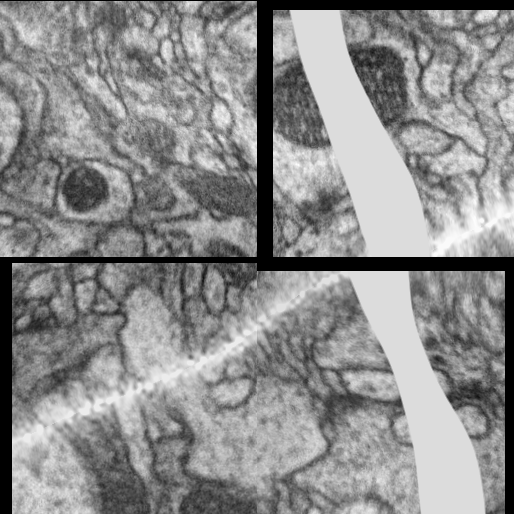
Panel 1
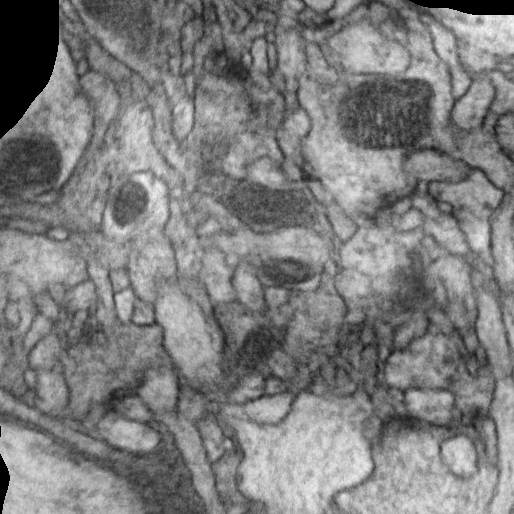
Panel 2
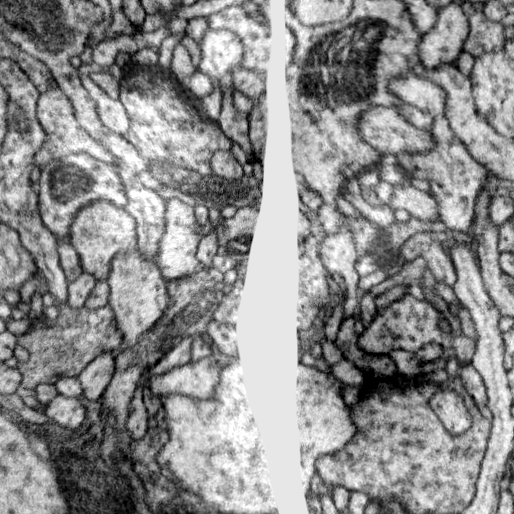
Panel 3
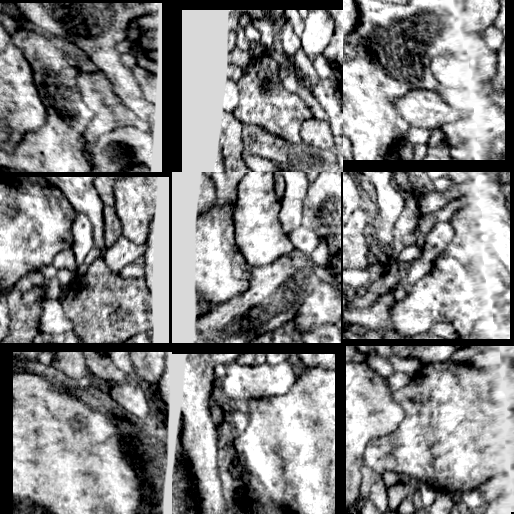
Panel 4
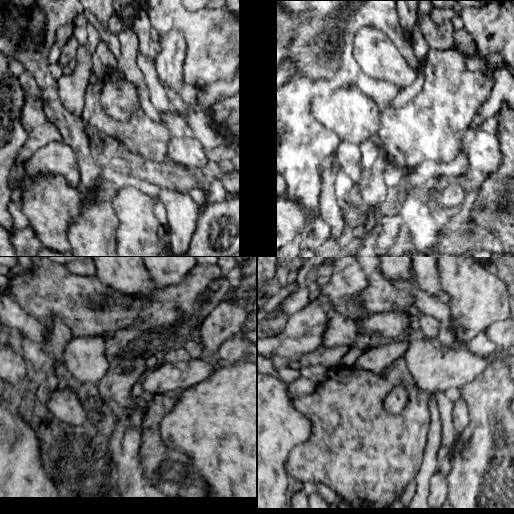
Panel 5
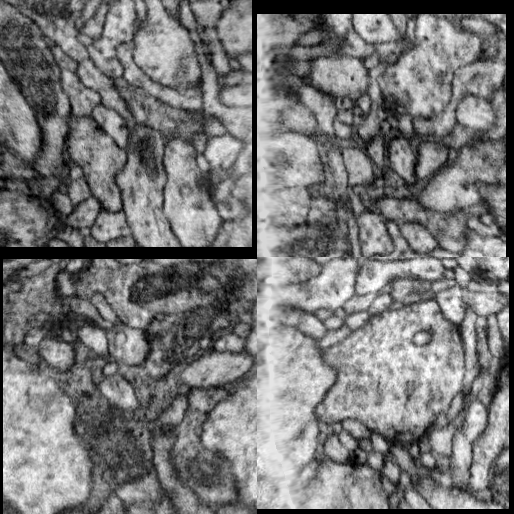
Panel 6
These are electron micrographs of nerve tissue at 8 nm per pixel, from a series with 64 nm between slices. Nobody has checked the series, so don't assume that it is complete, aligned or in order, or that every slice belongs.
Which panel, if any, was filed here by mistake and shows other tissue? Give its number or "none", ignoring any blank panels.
none

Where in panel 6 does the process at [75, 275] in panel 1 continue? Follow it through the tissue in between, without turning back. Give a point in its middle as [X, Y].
[85, 215]

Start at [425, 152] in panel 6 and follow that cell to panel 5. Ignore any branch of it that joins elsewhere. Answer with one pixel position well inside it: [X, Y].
[452, 196]

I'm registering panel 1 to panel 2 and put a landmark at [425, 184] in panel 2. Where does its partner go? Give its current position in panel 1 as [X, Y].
[414, 158]

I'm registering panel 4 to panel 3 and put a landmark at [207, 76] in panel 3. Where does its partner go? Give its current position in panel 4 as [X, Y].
[304, 45]

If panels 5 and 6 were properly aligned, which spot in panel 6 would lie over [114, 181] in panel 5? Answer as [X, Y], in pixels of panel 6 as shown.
[157, 136]

